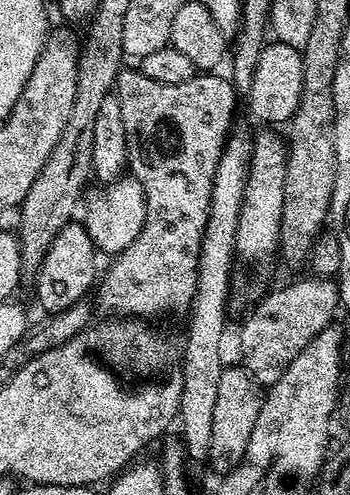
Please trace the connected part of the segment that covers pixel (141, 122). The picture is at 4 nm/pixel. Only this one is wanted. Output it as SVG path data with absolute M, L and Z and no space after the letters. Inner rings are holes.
M126 67L119 72L116 82L116 96L118 98L118 106L120 107L120 115L124 118L128 169L133 177L138 180L140 187L144 191L146 222L138 238L125 251L117 254L111 260L114 262L107 267L106 274L103 277L101 274L100 280L97 282L96 294L98 293L98 305L106 312L103 314L117 315L122 319L154 319L150 317L158 317L161 313L174 313L177 309L182 309L182 311L189 310L190 306L194 303L194 292L198 287L198 256L200 255L200 247L202 246L202 232L208 223L210 215L212 183L216 175L216 167L220 163L222 148L226 145L226 139L230 136L232 126L235 124L235 122L233 123L234 108L238 105L239 97L233 84L227 78L225 81L222 77L214 76L218 75L195 75L188 83L160 83L156 79L148 79L148 75L144 75L137 68L129 69L129 67Z

